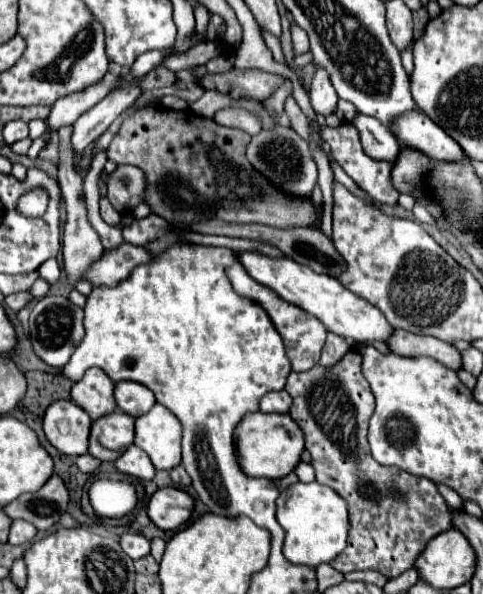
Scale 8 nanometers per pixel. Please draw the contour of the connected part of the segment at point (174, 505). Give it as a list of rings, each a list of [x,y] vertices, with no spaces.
[[[163,487],[153,493],[147,505],[147,515],[153,525],[163,531],[175,531],[189,521],[193,513],[193,499],[177,487]]]

